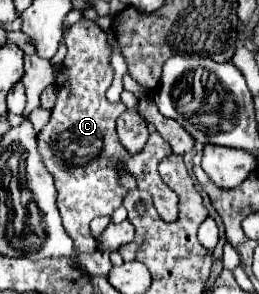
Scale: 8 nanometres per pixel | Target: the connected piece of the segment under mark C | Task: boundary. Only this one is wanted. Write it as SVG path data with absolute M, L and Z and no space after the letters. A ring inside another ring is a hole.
M82 18L64 30L64 44L68 52L62 62L62 70L56 76L58 98L50 122L38 134L38 152L42 154L46 168L54 174L58 210L68 236L74 238L78 252L90 252L96 250L96 240L90 236L88 224L96 216L110 216L118 206L122 206L124 196L128 194L128 190L120 184L122 170L116 168L118 162L124 164L124 172L136 178L136 186L140 190L148 190L152 194L162 220L174 222L178 218L178 196L162 182L156 170L158 162L172 154L170 144L166 144L158 132L152 132L144 148L136 154L130 154L118 140L116 120L126 106L122 102L112 104L106 100L106 90L114 76L106 32L92 20Z

